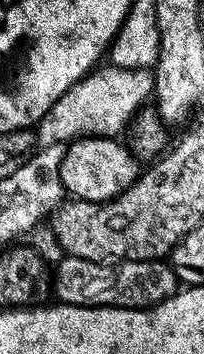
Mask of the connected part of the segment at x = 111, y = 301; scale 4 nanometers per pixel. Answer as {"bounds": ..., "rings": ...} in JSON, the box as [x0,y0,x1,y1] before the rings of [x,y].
{"bounds":[53,255,181,307],"rings":[[[67,255],[53,267],[53,291],[61,303],[78,307],[152,307],[180,290],[181,284],[166,262],[146,259],[128,263],[94,263]]]}

